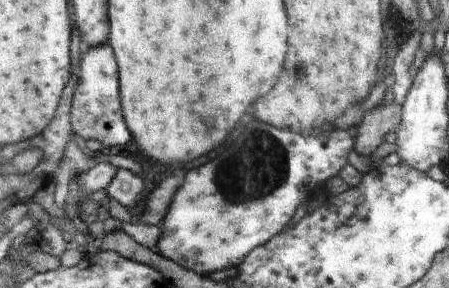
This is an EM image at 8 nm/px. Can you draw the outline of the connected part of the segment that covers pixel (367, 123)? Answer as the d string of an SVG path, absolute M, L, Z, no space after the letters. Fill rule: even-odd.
M381 104L376 108L367 109L361 126L357 126L358 134L354 137L354 148L360 156L370 158L371 154L394 134L402 122L402 108L400 104Z

